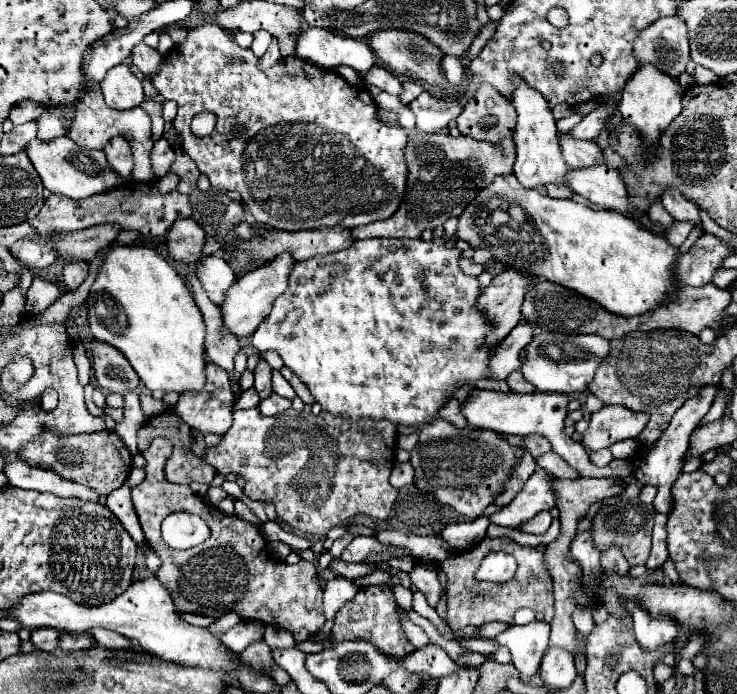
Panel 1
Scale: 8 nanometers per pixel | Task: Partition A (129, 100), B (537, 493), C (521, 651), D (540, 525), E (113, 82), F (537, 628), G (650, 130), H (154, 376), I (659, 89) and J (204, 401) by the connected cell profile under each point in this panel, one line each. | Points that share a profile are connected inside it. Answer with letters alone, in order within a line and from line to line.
A E
B
C F
D
G I
H
J

